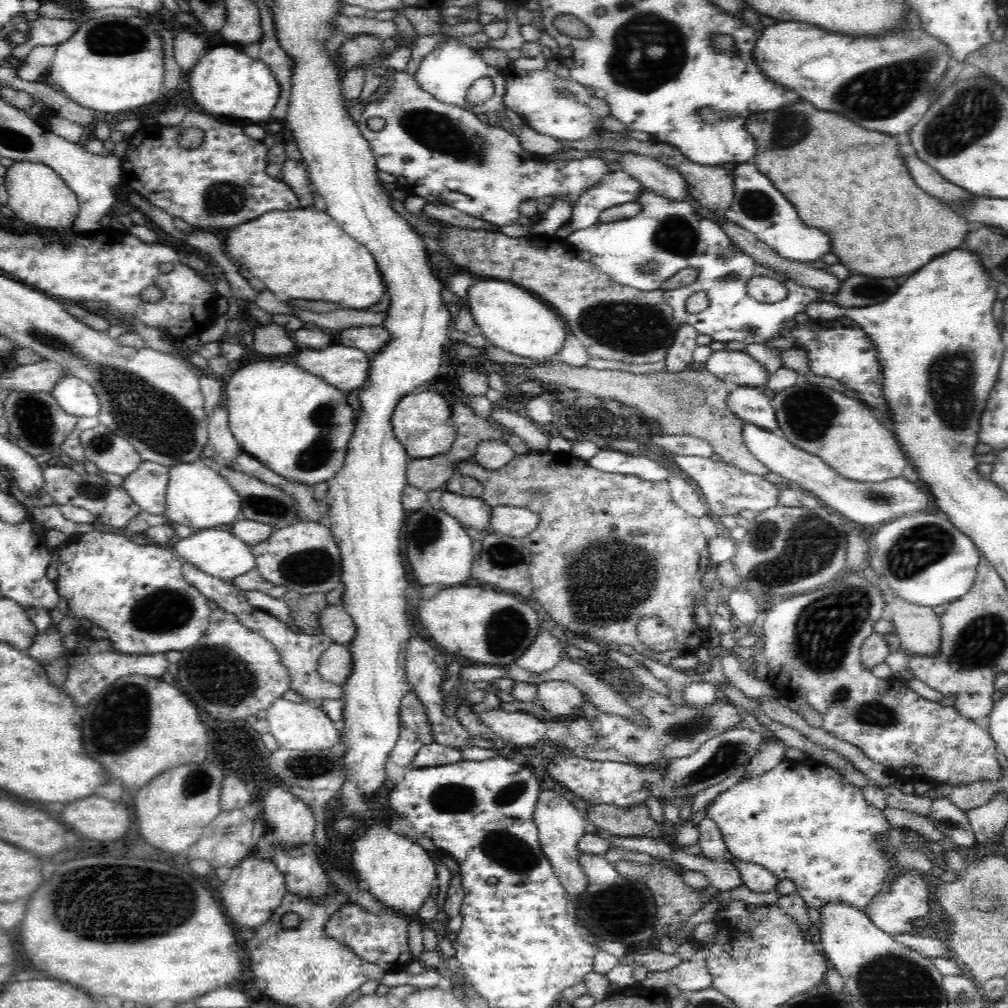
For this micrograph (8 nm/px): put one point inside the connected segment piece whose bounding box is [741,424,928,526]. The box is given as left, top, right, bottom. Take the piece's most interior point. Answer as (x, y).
(866, 503)

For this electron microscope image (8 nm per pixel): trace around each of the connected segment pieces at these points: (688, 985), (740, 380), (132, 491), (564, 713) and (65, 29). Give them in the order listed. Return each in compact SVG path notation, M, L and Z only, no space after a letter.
M697 950L689 962L682 962L676 968L668 971L650 971L642 982L648 989L663 989L668 984L674 984L684 993L700 991L712 984L712 977L706 968L706 959Z
M714 351L705 362L705 369L730 386L757 386L765 389L768 370L744 351Z
M143 460L132 474L123 479L124 489L142 511L164 516L168 467Z
M565 681L540 682L536 686L538 697L534 703L556 719L571 718L586 702L583 693Z
M40 17L28 22L28 39L26 42L15 45L11 50L11 56L24 61L27 54L35 46L57 46L66 42L78 25L71 20L60 20L59 18Z

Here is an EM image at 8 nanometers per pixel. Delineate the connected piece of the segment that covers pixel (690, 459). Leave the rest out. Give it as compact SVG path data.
M674 456L674 462L682 472L686 472L689 478L694 478L700 486L700 493L708 502L708 514L714 516L738 516L741 510L752 510L759 513L778 505L780 489L775 484L766 481L762 476L755 476L741 468L732 466L718 466L708 457L698 456Z

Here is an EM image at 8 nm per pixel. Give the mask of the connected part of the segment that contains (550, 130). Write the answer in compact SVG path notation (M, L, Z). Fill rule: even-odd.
M548 69L533 70L529 72L517 73L506 71L507 89L503 96L503 103L514 112L518 113L522 119L526 119L528 124L540 132L548 134L558 140L582 140L590 136L592 130L600 130L600 120L610 116L610 105L606 99L600 99L596 92L590 92L586 86L581 85L571 76L562 79ZM558 89L573 92L573 96L559 95Z

